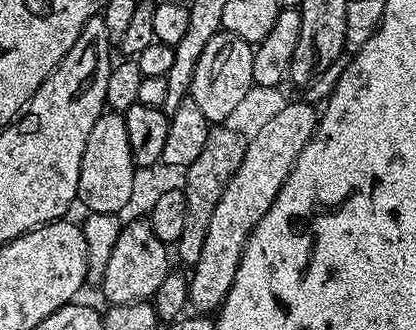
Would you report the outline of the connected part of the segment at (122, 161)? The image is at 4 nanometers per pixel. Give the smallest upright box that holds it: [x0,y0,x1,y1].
[76,110,138,213]

